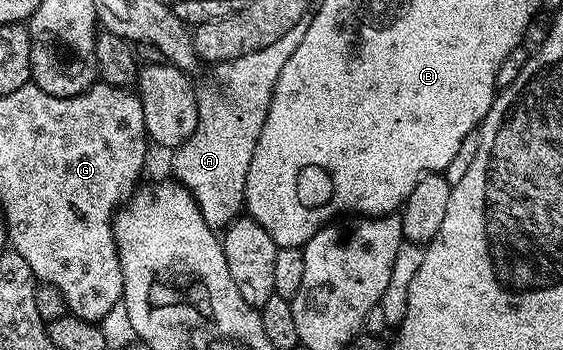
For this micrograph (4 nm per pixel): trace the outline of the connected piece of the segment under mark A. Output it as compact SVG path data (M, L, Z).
M303 19L289 30L283 38L261 50L242 55L233 61L214 65L215 84L198 93L199 117L197 130L180 148L174 149L171 164L175 167L174 179L184 184L193 194L197 206L201 210L201 218L216 230L226 229L232 220L244 211L245 178L249 174L249 162L253 162L253 150L257 150L257 138L261 138L261 126L265 126L265 118L269 114L269 106L273 98L273 90L277 86L277 78L285 62L289 62L289 54L297 50L301 38L305 38L307 20Z

